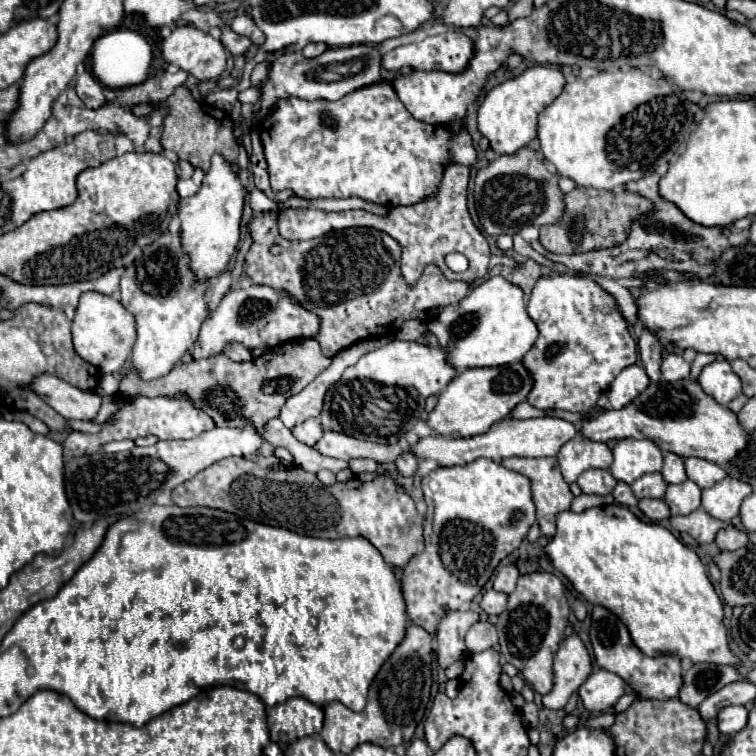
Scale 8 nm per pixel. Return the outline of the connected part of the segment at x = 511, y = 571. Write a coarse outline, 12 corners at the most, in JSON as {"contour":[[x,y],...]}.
{"contour":[[516,565],[496,573],[494,589],[512,593],[518,573]]}

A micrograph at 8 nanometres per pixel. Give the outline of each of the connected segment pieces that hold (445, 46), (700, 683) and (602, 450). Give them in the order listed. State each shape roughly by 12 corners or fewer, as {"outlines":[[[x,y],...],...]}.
{"outlines":[[[456,29],[396,47],[384,69],[468,67],[474,41]],[[690,665],[678,699],[698,707],[724,685],[746,677],[728,665]],[[576,435],[556,455],[570,485],[586,469],[608,469],[612,451]]]}

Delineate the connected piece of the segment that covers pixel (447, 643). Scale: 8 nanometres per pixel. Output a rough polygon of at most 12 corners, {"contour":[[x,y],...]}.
{"contour":[[448,609],[436,627],[442,669],[464,659],[476,611]]}

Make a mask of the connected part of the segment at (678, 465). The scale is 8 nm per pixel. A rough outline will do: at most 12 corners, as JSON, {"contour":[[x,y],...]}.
{"contour":[[666,451],[660,475],[666,483],[686,481],[682,457]]}

